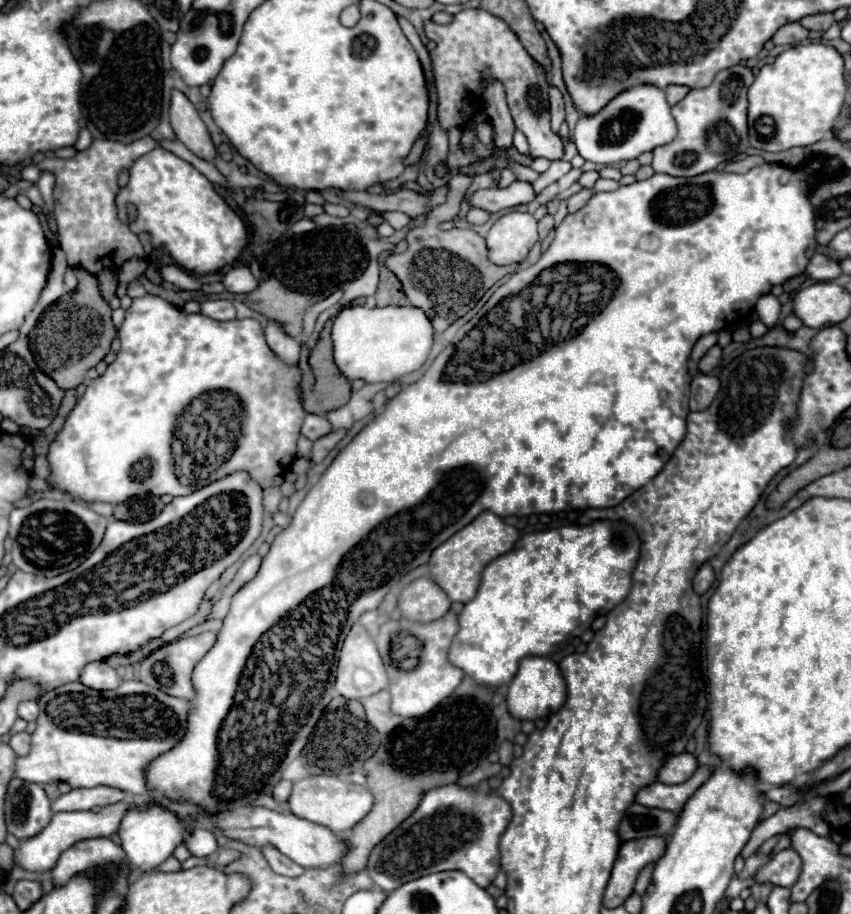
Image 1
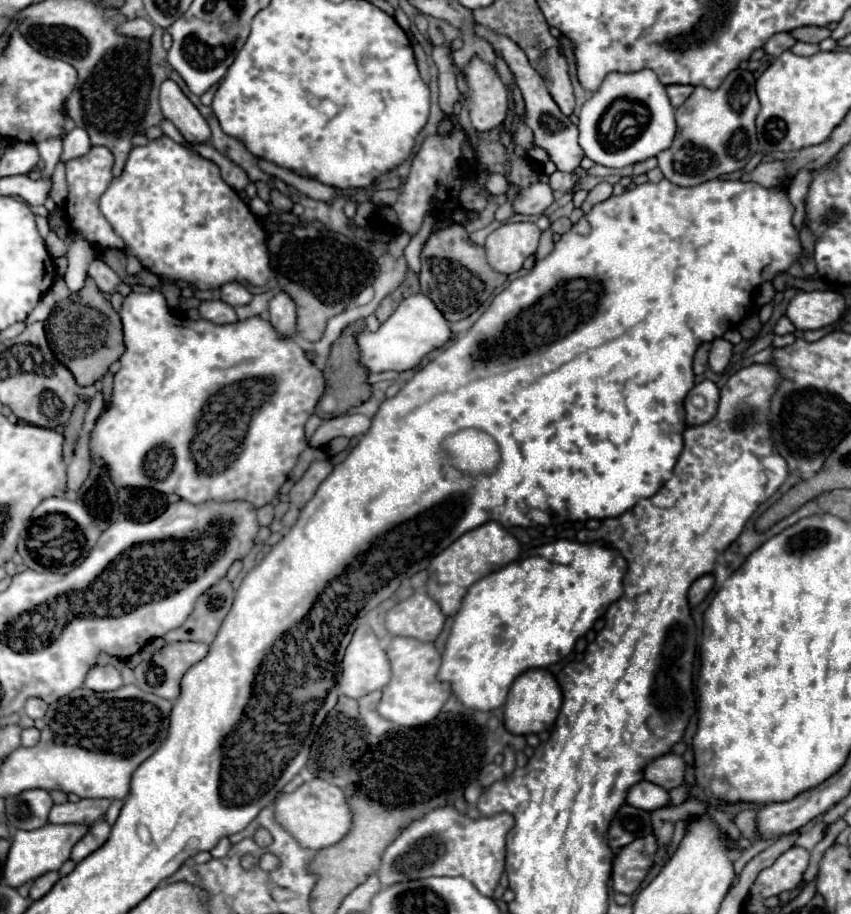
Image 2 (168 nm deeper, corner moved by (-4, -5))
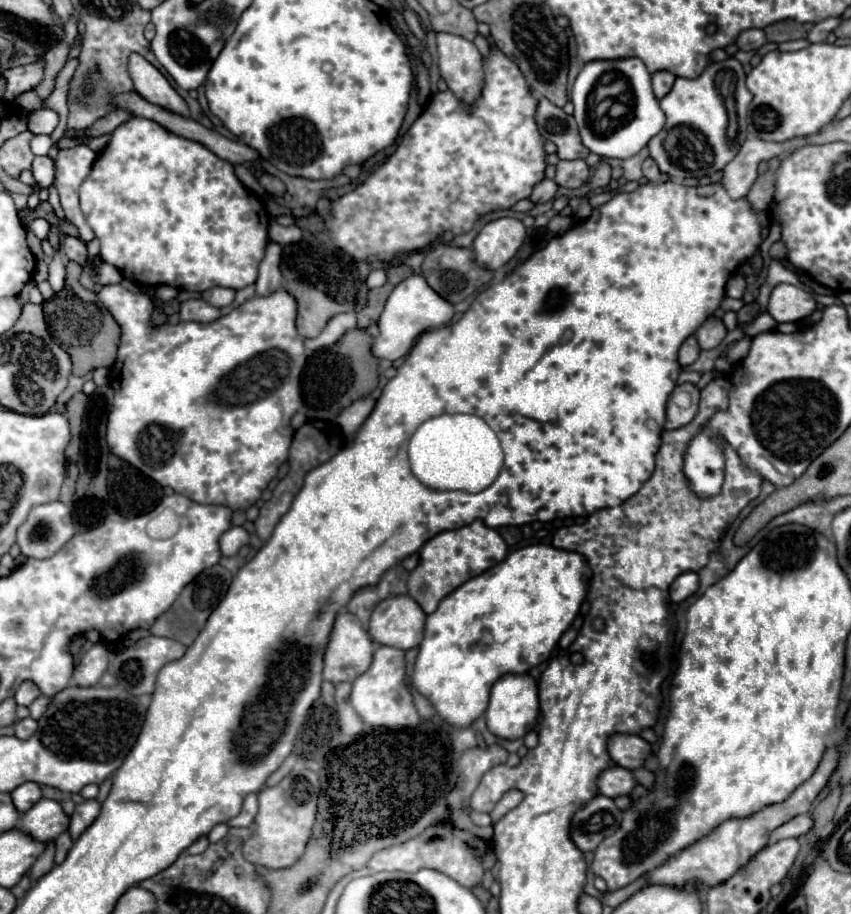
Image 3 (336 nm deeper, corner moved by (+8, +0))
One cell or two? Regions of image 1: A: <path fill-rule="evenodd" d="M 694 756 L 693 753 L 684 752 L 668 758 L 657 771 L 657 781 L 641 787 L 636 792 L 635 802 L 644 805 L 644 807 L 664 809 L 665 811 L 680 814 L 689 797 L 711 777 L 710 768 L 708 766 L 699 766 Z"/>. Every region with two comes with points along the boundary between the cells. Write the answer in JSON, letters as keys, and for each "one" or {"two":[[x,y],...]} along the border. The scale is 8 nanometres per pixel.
{"A":{"two":[[698,765],[697,769],[683,782],[666,783],[657,781]]}}

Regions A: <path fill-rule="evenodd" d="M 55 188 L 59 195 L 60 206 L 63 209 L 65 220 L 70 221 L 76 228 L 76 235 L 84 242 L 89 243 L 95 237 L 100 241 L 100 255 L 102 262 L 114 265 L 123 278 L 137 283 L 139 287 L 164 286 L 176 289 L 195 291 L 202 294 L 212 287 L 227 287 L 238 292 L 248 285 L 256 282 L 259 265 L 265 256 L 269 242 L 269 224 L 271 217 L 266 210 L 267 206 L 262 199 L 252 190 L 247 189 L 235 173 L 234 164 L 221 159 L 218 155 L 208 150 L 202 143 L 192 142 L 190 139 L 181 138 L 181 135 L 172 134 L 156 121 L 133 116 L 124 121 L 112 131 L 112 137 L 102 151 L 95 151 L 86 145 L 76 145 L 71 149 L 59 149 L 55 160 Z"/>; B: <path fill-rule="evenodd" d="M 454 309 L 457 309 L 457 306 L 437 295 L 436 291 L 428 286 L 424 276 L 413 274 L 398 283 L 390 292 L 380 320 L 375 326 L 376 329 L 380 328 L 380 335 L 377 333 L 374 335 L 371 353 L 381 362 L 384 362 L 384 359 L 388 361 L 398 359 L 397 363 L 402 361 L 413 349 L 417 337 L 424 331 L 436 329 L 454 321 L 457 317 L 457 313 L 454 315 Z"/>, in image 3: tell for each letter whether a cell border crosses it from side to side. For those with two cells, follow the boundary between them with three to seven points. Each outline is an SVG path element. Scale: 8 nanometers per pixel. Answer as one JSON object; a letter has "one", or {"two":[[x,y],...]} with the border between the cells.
{"A":{"two":[[97,151],[89,172],[78,187],[78,206],[85,222],[95,236]]},"B":"one"}

